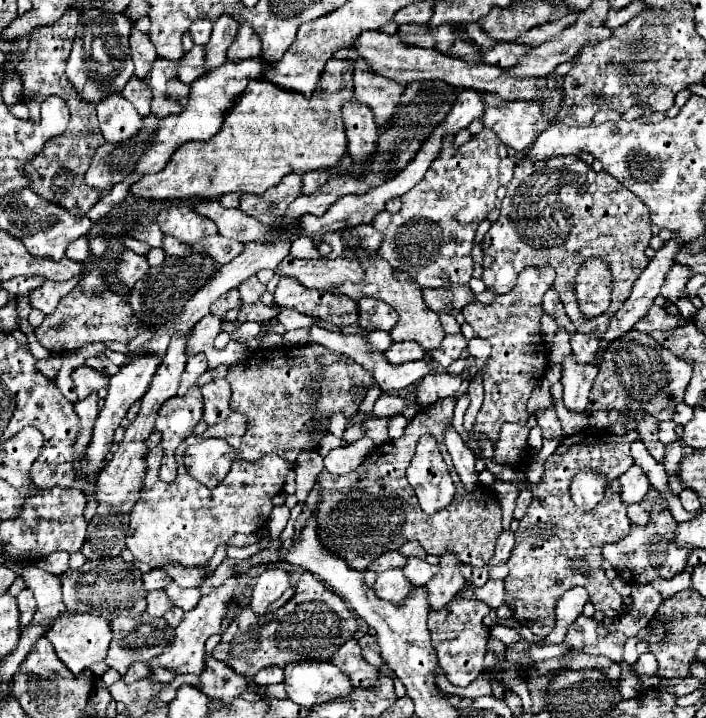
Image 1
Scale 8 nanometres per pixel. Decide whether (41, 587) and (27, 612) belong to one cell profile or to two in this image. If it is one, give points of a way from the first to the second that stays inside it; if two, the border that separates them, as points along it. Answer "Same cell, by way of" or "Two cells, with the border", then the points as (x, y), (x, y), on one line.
Two cells, with the border (27, 587), (29, 588), (30, 593), (34, 594), (35, 600), (37, 601), (37, 611), (33, 616), (33, 621)

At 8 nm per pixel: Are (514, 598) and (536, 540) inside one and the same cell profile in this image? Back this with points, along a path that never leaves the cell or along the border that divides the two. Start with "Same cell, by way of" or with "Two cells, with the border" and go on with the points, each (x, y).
Same cell, by way of (534, 580), (528, 557), (524, 550)

